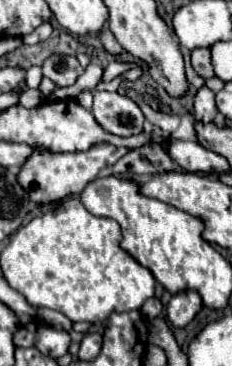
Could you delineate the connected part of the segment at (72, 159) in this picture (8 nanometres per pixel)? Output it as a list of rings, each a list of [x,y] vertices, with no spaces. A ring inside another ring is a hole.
[[[93,145],[89,151],[79,153],[51,153],[47,149],[35,149],[33,155],[27,159],[27,165],[23,165],[21,173],[17,175],[17,179],[23,185],[23,189],[29,191],[31,201],[53,203],[69,195],[81,193],[85,185],[99,175],[99,171],[111,167],[127,153],[129,153],[127,147],[113,147],[113,145]]]

